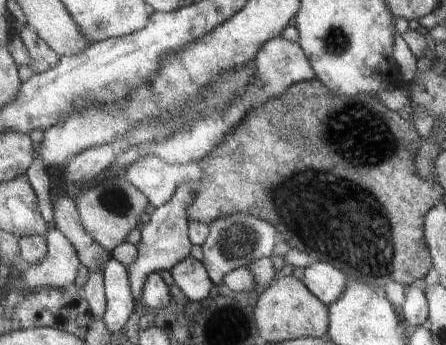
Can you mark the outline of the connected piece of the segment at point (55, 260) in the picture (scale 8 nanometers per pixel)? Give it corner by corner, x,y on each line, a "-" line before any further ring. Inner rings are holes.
55,228
47,236
49,240
48,258
39,265
32,265
25,273
17,275
23,293
56,287
68,289
74,285
83,262
78,249
59,229

